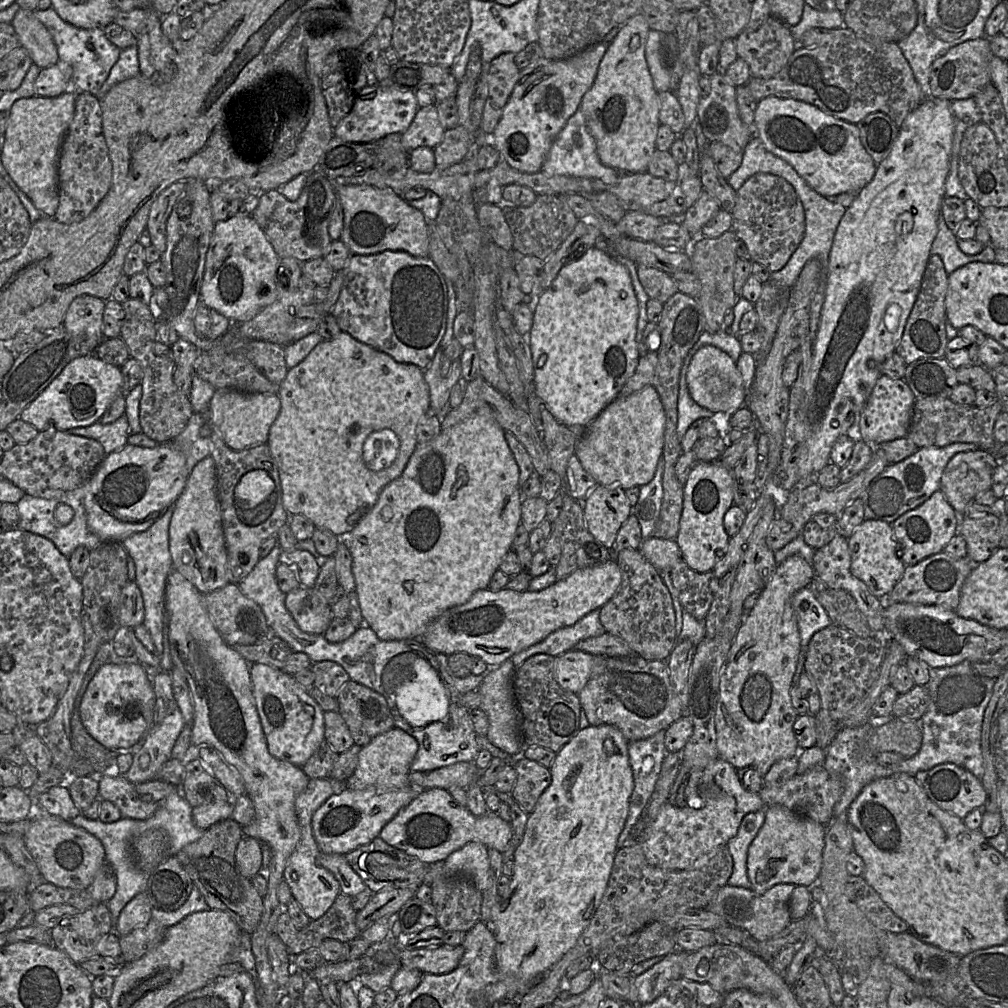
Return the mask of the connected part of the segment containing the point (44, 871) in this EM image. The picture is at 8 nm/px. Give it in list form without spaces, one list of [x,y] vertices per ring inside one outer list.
[[[46,814],[30,820],[23,838],[43,881],[58,887],[86,889],[105,859],[103,845],[97,837],[58,816]]]

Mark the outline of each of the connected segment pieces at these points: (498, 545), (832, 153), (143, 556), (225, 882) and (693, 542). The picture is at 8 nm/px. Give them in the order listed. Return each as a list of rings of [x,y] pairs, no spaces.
[[[477,415],[464,420],[463,422],[449,428],[446,430],[441,430],[441,432],[434,437],[432,440],[425,442],[425,443],[417,443],[417,447],[414,450],[413,454],[411,455],[405,469],[403,470],[402,474],[388,483],[383,490],[380,492],[378,500],[374,507],[356,524],[350,534],[347,537],[347,546],[351,553],[352,557],[352,573],[355,580],[355,592],[357,594],[359,605],[361,609],[361,613],[364,619],[364,624],[370,627],[377,637],[380,640],[384,641],[392,641],[392,640],[412,640],[412,639],[420,639],[424,632],[426,631],[428,625],[440,616],[444,611],[447,609],[461,605],[466,603],[474,592],[480,589],[486,589],[490,583],[490,580],[493,574],[499,569],[499,565],[504,558],[504,556],[512,550],[512,542],[514,539],[514,535],[518,526],[521,523],[521,501],[520,501],[520,486],[519,486],[519,467],[517,462],[508,446],[508,443],[505,439],[504,430],[501,426],[495,421],[492,416],[484,416],[484,415]]]
[[[775,96],[761,99],[755,111],[754,134],[759,136],[768,151],[787,161],[816,192],[828,198],[845,192],[859,193],[877,170],[878,165],[861,143],[856,124],[837,119],[803,101]]]
[[[171,505],[162,517],[155,521],[147,530],[134,533],[121,541],[129,557],[135,563],[135,583],[140,589],[144,604],[144,619],[142,624],[147,628],[155,646],[155,654],[163,655],[164,633],[164,591],[166,580],[172,571],[172,559],[169,551],[169,526],[174,512]]]
[[[228,818],[205,830],[199,839],[184,846],[175,856],[208,907],[224,911],[237,924],[241,933],[251,935],[259,923],[263,900],[250,879],[240,874],[235,863],[235,850],[243,837],[242,826]]]
[[[698,462],[684,484],[683,509],[676,537],[681,557],[688,567],[698,573],[710,572],[725,553],[730,536],[726,533],[723,518],[727,510],[734,505],[734,475],[713,462]]]

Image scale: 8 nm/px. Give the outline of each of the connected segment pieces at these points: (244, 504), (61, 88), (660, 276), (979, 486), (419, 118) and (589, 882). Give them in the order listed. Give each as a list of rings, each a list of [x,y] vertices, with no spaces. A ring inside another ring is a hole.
[[[252,470],[242,476],[234,490],[235,505],[245,513],[257,508],[275,489],[265,470]]]
[[[57,64],[41,69],[35,82],[34,93],[39,97],[57,97],[71,88],[73,68],[70,64]]]
[[[637,265],[638,278],[649,296],[664,304],[677,291],[677,285],[668,273],[644,265]]]
[[[982,449],[960,452],[949,460],[942,474],[940,490],[960,517],[967,516],[967,506],[976,495],[992,487],[993,474],[999,463],[994,452]]]
[[[436,104],[420,107],[408,129],[402,133],[402,144],[408,152],[421,146],[435,148],[445,131]]]
[[[608,724],[599,726],[590,725],[585,729],[581,729],[557,752],[550,767],[552,781],[538,799],[532,813],[530,813],[523,839],[514,853],[514,873],[511,876],[509,890],[506,893],[506,897],[501,898],[499,903],[493,908],[491,932],[493,932],[496,940],[494,961],[501,972],[527,980],[534,980],[542,976],[576,944],[580,935],[589,925],[609,881],[617,852],[617,840],[624,828],[629,811],[630,797],[634,789],[633,773],[628,756],[628,745],[627,739],[616,727]]]

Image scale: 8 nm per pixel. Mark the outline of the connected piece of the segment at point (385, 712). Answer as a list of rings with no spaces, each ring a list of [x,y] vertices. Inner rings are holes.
[[[349,680],[337,696],[338,713],[345,721],[354,744],[360,747],[368,745],[373,738],[394,728],[394,721],[385,697],[378,692]]]

